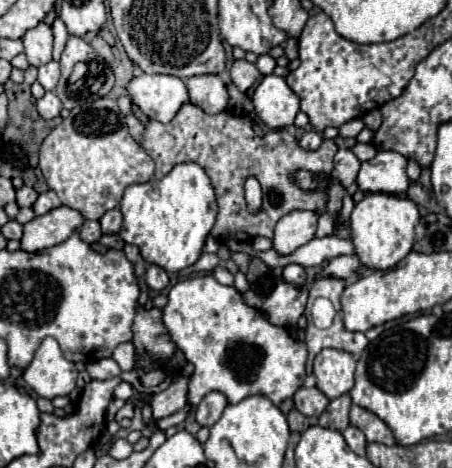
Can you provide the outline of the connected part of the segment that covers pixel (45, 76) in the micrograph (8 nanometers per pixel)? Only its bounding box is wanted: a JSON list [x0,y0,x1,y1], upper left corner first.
[38,60,60,90]

